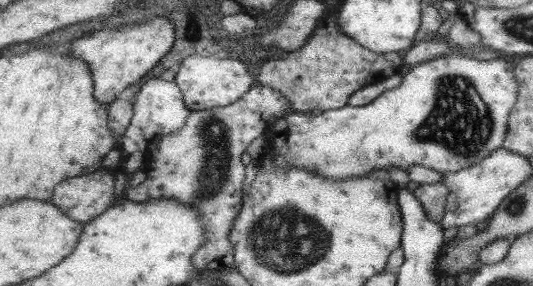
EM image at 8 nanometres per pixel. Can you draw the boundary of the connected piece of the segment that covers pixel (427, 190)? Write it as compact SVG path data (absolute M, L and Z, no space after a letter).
M442 182L419 183L410 193L416 198L416 202L423 214L425 214L426 219L441 222L448 193L446 186Z

